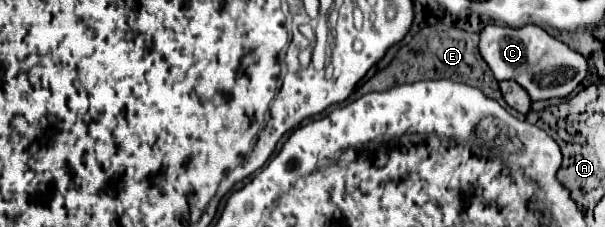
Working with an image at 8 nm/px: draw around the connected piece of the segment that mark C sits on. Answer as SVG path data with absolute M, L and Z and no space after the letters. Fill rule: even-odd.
M486 25L480 33L480 55L498 81L516 81L528 91L532 101L568 97L588 73L588 63L578 51L550 37L544 29L536 25L526 25L520 29Z

